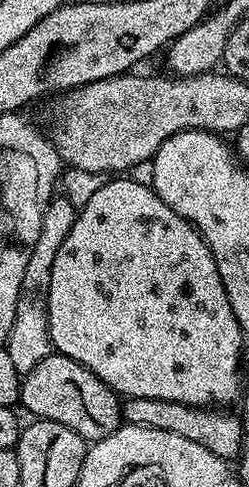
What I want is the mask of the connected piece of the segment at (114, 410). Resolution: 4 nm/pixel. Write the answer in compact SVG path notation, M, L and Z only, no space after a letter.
M52 353L34 369L24 374L20 382L20 406L25 407L34 418L57 421L67 428L73 429L79 436L89 443L103 440L110 433L116 431L122 422L122 404L118 394L111 387L105 385L89 369L85 369L79 362L58 353Z

